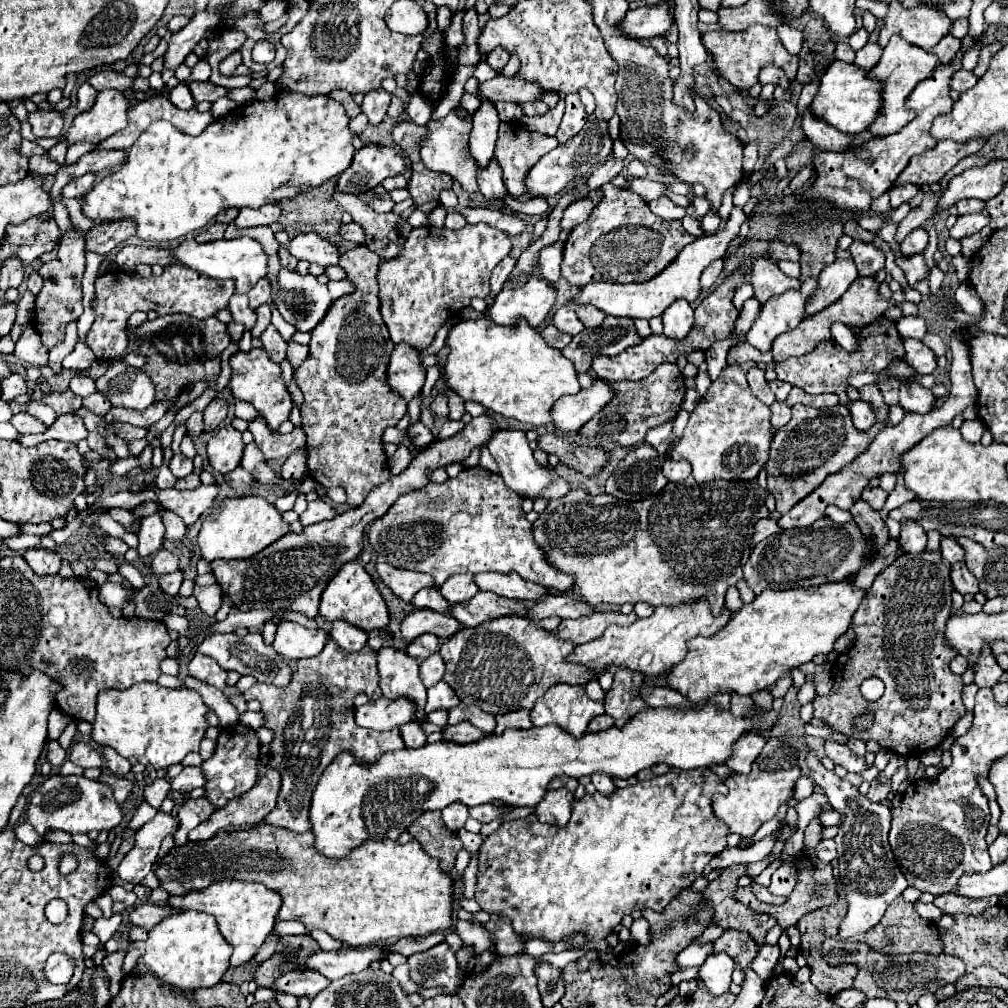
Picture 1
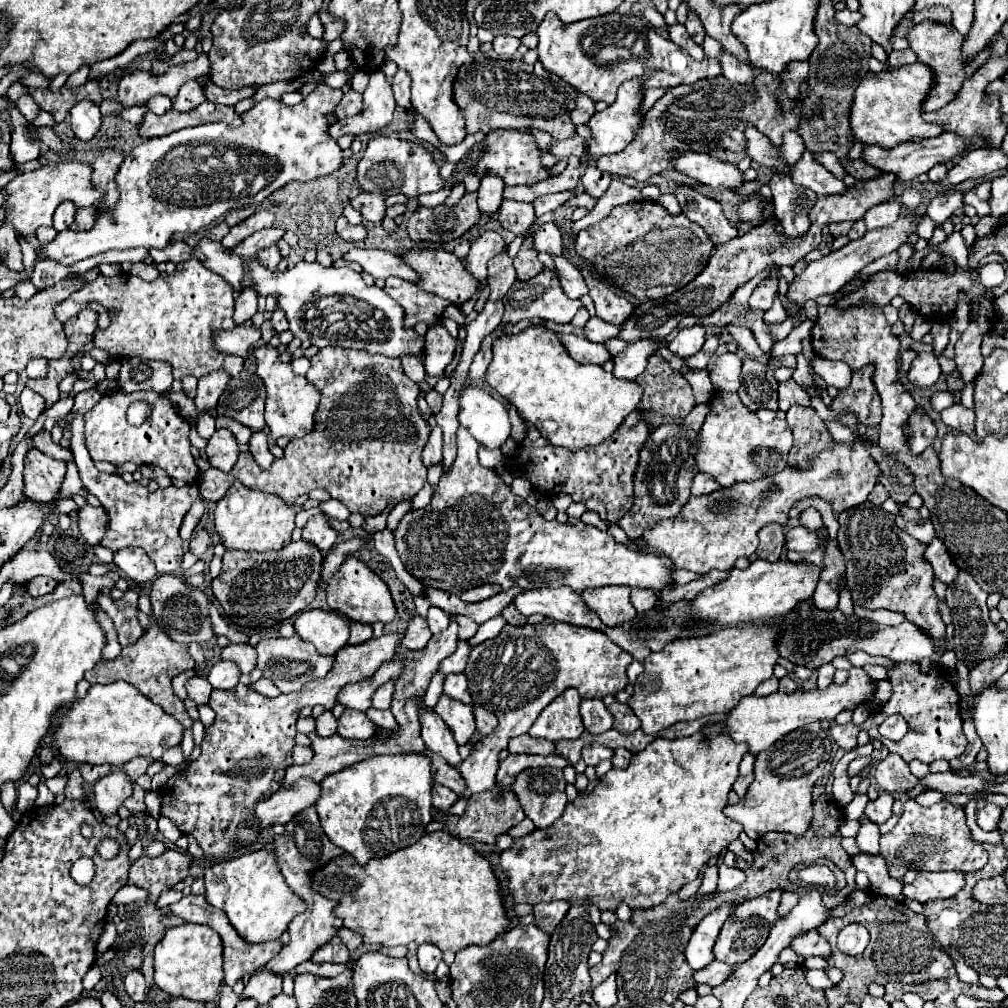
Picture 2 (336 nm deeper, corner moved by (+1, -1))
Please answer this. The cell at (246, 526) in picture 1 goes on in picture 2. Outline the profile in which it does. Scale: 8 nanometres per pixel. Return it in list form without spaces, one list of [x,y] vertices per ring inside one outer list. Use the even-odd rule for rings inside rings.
[[[234,481],[224,499],[216,503],[216,531],[222,537],[222,543],[228,549],[242,549],[242,551],[268,551],[268,549],[282,549],[284,543],[290,541],[294,531],[294,517],[296,507],[284,503],[274,493],[254,491],[240,481]]]

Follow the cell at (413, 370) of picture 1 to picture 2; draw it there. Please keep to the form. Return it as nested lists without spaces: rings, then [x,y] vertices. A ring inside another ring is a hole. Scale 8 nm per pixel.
[[[432,325],[426,333],[426,351],[424,367],[428,375],[442,375],[444,369],[452,363],[456,351],[456,339],[446,331],[444,325]]]

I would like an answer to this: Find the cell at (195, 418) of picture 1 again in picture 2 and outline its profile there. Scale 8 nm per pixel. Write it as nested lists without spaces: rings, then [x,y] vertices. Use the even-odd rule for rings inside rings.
[[[224,371],[222,373],[208,373],[208,377],[200,377],[198,379],[198,393],[196,393],[196,399],[194,399],[198,411],[216,407],[218,397],[226,389],[228,381],[230,381],[230,377]]]

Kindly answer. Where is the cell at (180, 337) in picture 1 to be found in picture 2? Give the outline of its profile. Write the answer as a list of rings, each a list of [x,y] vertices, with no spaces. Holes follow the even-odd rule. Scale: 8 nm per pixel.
[[[234,327],[232,331],[214,331],[214,343],[220,353],[238,355],[242,359],[250,357],[252,349],[260,341],[260,329],[258,327]]]

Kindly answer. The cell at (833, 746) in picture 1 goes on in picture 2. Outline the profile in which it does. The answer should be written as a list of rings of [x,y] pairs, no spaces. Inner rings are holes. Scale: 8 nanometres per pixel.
[[[952,771],[930,773],[928,777],[920,779],[920,783],[942,793],[974,793],[974,791],[984,791],[984,787],[988,785],[988,781],[980,777],[978,773],[966,777],[966,775],[958,775]]]

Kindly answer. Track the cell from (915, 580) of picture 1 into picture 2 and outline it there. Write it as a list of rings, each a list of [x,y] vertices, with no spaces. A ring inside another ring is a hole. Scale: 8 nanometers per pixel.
[[[896,663],[896,667],[890,671],[890,683],[894,689],[890,701],[882,707],[882,711],[872,715],[862,725],[848,723],[848,725],[840,727],[836,721],[830,721],[830,735],[842,749],[846,749],[846,751],[854,749],[856,747],[856,735],[862,729],[866,729],[872,739],[882,741],[882,745],[886,745],[890,749],[890,753],[900,755],[904,761],[914,761],[914,759],[918,759],[922,763],[932,763],[936,759],[950,761],[950,759],[964,753],[968,741],[962,733],[960,697],[944,673],[934,671],[930,675],[924,675],[924,673],[920,673],[918,663]],[[894,713],[902,715],[908,721],[908,733],[904,735],[904,739],[900,743],[888,741],[888,739],[880,737],[880,733],[878,733],[878,725],[884,721],[884,717],[894,715]]]

